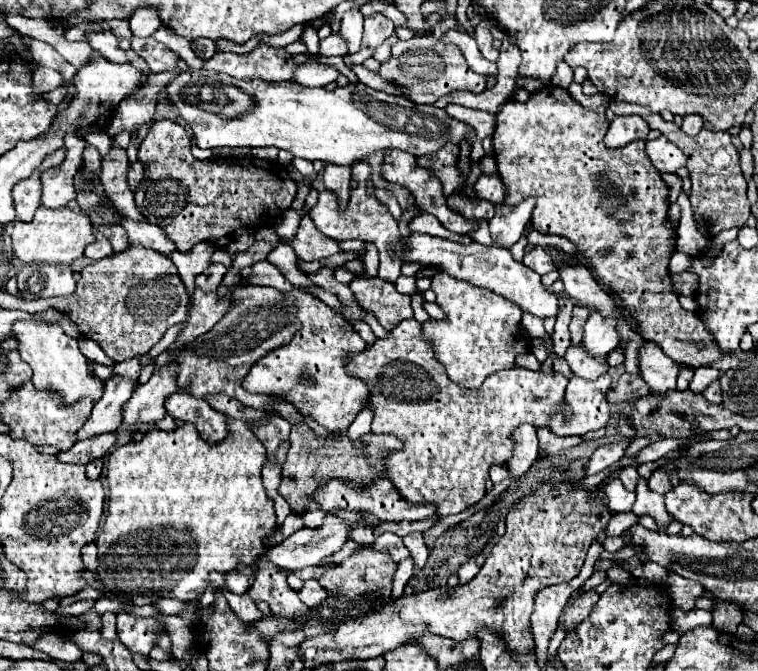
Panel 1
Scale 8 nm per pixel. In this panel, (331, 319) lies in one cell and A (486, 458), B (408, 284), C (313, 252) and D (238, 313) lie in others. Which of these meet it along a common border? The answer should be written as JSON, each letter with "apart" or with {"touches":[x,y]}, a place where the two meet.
{"A":{"touches":[358,378]},"B":"apart","C":"apart","D":{"touches":[274,349]}}

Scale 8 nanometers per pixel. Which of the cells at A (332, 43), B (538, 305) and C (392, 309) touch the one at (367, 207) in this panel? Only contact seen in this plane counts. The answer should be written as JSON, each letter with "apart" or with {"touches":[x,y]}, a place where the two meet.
{"A":"apart","B":{"touches":[399,244]},"C":{"touches":[386,280]}}

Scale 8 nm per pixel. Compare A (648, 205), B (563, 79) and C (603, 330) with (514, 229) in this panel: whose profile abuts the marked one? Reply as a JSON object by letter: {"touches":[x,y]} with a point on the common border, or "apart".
{"A":{"touches":[521,202]},"B":"apart","C":"apart"}

